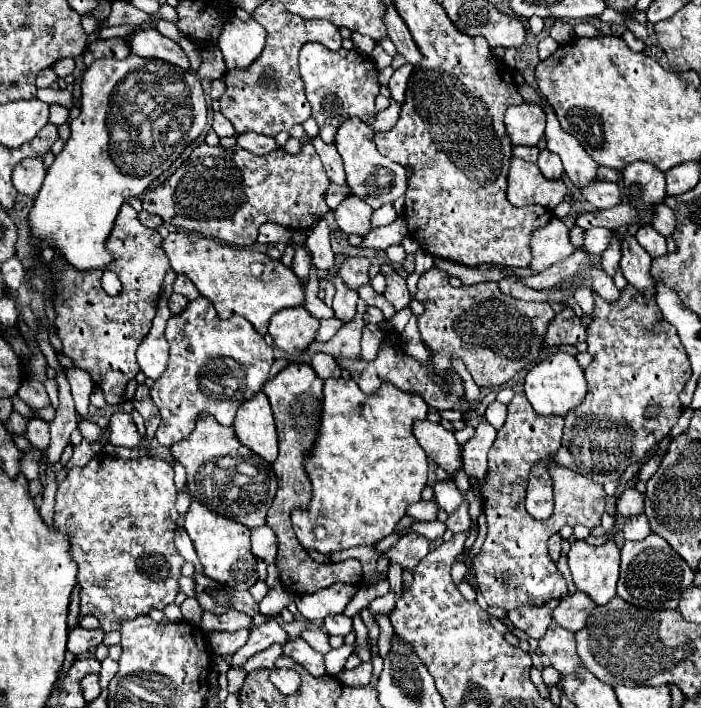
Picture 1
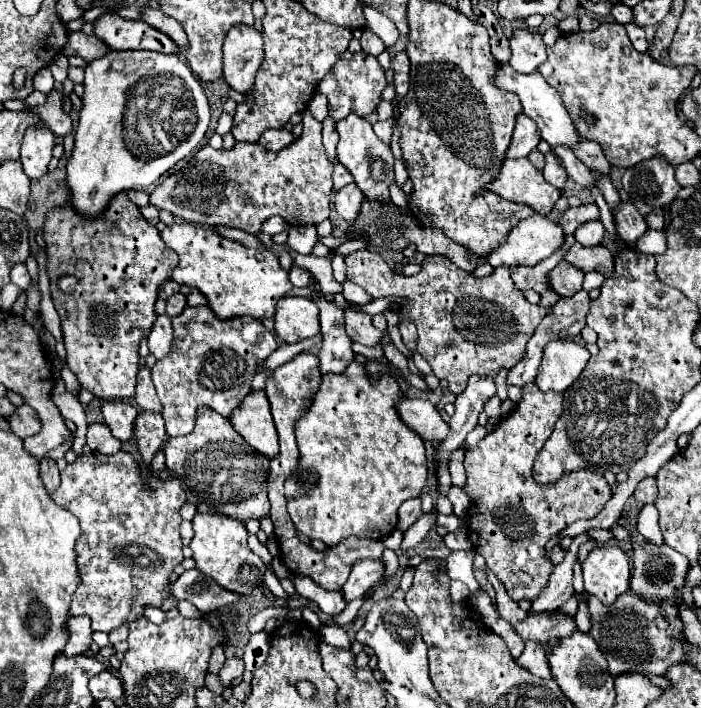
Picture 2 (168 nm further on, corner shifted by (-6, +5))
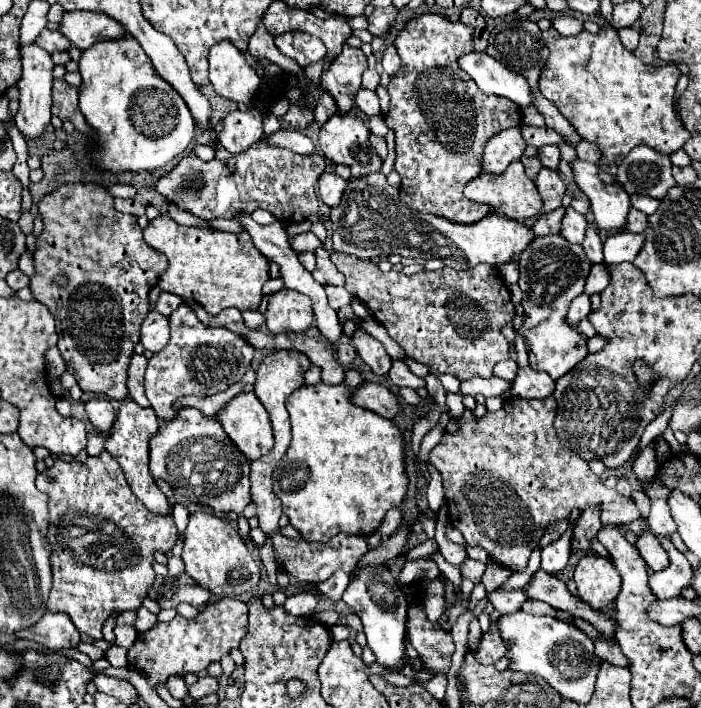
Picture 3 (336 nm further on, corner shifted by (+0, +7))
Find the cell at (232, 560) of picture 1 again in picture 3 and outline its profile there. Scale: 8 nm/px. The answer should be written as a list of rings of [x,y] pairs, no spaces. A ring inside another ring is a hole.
[[[195,511],[189,517],[189,525],[183,535],[183,563],[185,573],[189,573],[193,581],[211,591],[215,597],[249,593],[259,581],[259,565],[247,551],[247,545],[239,537],[237,529],[229,521],[205,511]]]

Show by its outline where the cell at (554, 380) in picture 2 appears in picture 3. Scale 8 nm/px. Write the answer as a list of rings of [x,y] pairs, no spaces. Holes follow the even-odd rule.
[[[561,235],[535,237],[533,243],[519,255],[519,287],[523,291],[521,305],[527,319],[519,327],[519,335],[525,337],[529,365],[535,371],[545,371],[553,379],[569,373],[579,361],[587,357],[587,339],[567,323],[565,315],[569,303],[583,293],[585,279],[589,275],[591,263],[581,245],[573,245]]]

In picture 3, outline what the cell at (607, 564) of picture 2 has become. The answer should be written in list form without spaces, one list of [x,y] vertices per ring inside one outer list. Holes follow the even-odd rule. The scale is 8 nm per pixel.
[[[583,555],[575,567],[575,585],[579,597],[595,611],[611,605],[621,589],[621,575],[613,563],[599,555]]]

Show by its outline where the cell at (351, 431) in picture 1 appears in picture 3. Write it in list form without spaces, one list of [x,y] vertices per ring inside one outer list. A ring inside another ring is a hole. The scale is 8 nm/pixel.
[[[349,369],[341,385],[303,385],[287,399],[293,439],[271,479],[273,491],[281,499],[283,513],[289,517],[289,525],[293,525],[305,541],[327,543],[337,533],[371,535],[383,521],[385,513],[393,507],[399,507],[405,497],[409,481],[403,467],[403,435],[393,421],[349,401],[353,387],[361,385],[361,381],[363,375],[355,369]]]

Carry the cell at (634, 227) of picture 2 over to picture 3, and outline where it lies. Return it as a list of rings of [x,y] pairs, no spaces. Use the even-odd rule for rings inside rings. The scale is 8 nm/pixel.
[[[583,159],[569,163],[577,187],[589,197],[595,223],[601,229],[623,229],[631,209],[629,195],[619,185],[605,185],[599,179],[599,169]]]

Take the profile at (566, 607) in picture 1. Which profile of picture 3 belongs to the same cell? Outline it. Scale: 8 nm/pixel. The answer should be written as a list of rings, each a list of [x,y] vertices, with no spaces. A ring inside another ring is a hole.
[[[497,623],[491,625],[491,629],[481,637],[479,641],[479,647],[473,651],[473,655],[477,655],[477,663],[483,663],[483,665],[491,665],[495,663],[497,659],[503,657],[505,653],[505,645],[501,641],[501,633],[497,629]]]

